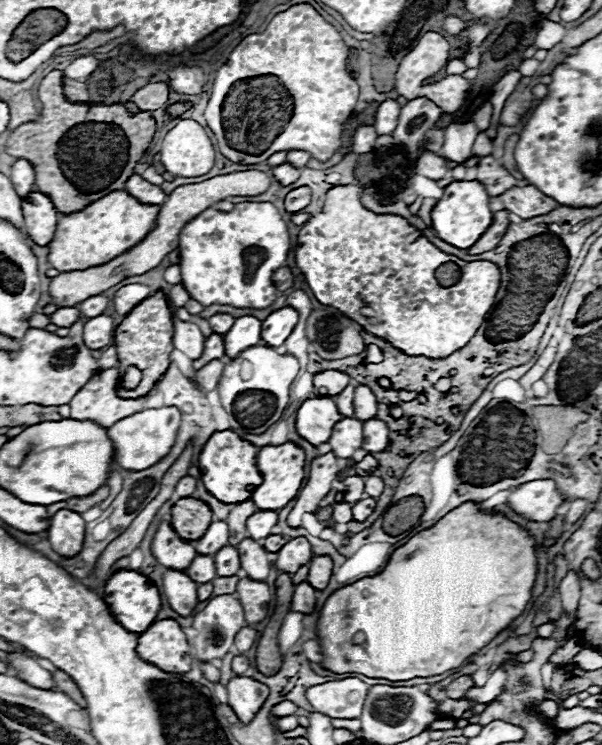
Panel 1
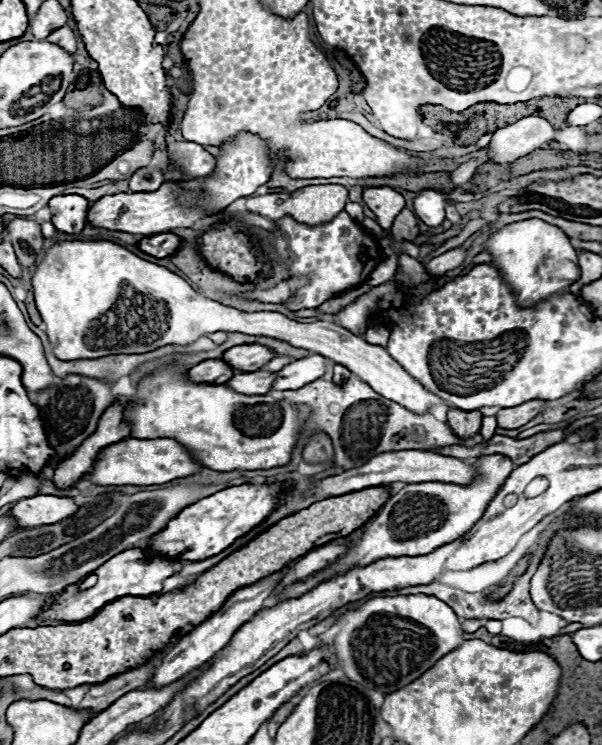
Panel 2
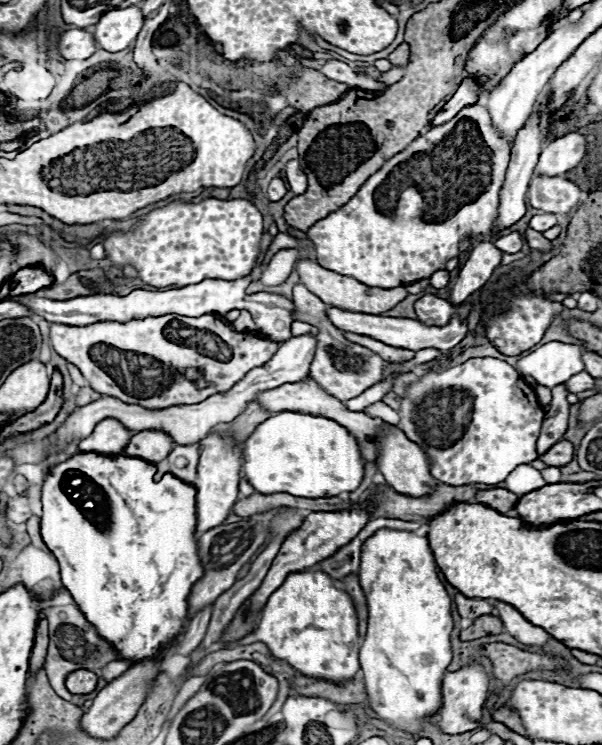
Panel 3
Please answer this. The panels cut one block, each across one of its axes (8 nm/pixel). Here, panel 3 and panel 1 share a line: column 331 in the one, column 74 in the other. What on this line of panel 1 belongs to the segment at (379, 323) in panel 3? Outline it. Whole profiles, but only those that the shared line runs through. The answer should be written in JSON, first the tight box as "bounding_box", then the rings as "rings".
{"bounding_box":[50,306,80,326],"rings":[[[64,306],[64,308],[58,308],[54,314],[50,314],[50,322],[52,324],[56,324],[56,326],[70,326],[76,318],[80,316],[80,310],[78,308],[68,308],[68,306]]]}

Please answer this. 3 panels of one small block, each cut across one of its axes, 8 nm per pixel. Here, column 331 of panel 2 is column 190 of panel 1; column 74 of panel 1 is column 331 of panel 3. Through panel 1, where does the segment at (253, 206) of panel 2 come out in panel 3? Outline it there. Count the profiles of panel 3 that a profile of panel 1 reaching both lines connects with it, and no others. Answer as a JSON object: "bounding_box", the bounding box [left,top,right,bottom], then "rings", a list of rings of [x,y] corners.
{"bounding_box":[296,258,408,314],"rings":[[[298,258],[296,262],[296,270],[300,274],[300,282],[318,298],[322,298],[326,304],[332,304],[336,308],[344,308],[344,310],[352,310],[352,312],[376,312],[376,314],[384,314],[388,310],[392,310],[398,302],[402,302],[408,296],[406,286],[398,286],[398,288],[370,288],[354,278],[336,274],[332,270],[322,268],[316,260],[308,260],[308,258]]]}

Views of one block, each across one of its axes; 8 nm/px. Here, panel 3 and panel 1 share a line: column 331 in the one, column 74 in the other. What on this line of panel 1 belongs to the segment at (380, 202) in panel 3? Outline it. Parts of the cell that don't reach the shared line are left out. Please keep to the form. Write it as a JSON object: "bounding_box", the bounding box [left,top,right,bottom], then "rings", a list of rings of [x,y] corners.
{"bounding_box":[48,190,160,272],"rings":[[[118,190],[112,192],[110,196],[104,196],[102,200],[96,200],[94,204],[90,204],[90,208],[84,208],[82,212],[62,214],[58,218],[60,222],[56,226],[54,238],[48,244],[50,248],[48,262],[52,264],[52,268],[60,272],[82,270],[82,268],[104,264],[106,260],[112,260],[114,256],[138,244],[154,226],[154,218],[158,210],[160,206],[140,204],[126,190]]]}

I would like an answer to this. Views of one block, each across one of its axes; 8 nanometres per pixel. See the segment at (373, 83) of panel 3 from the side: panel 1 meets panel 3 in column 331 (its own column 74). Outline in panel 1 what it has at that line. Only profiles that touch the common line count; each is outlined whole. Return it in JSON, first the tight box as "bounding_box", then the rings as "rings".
{"bounding_box":[64,56,98,80],"rings":[[[82,56],[82,58],[76,58],[66,70],[64,70],[64,76],[72,78],[72,80],[84,80],[86,76],[90,76],[98,66],[98,60],[94,56]]]}

